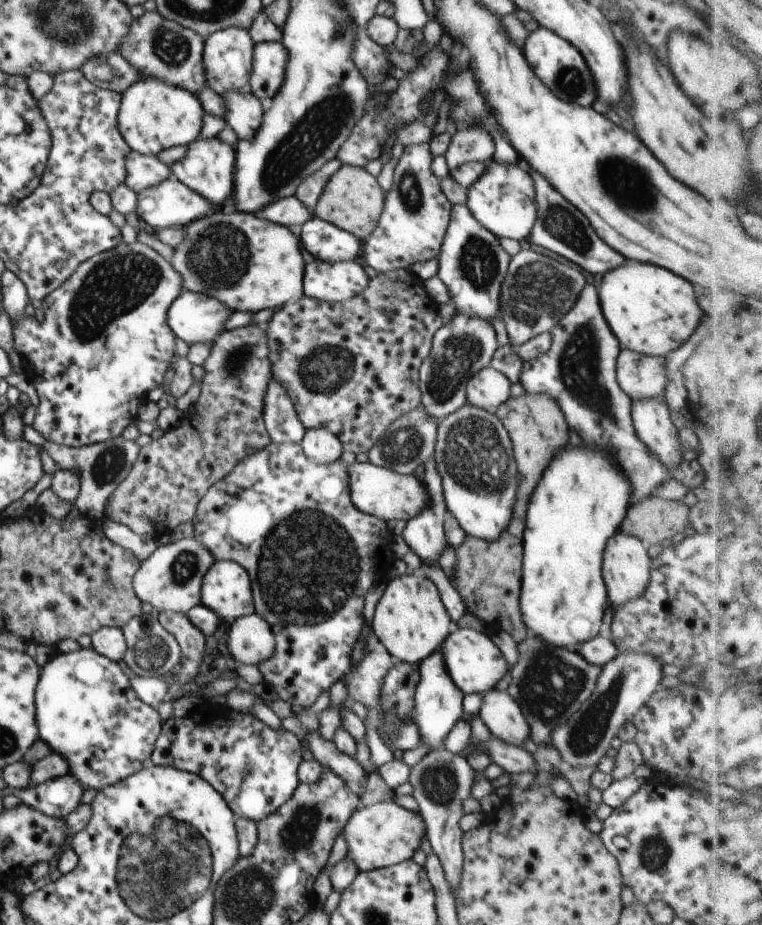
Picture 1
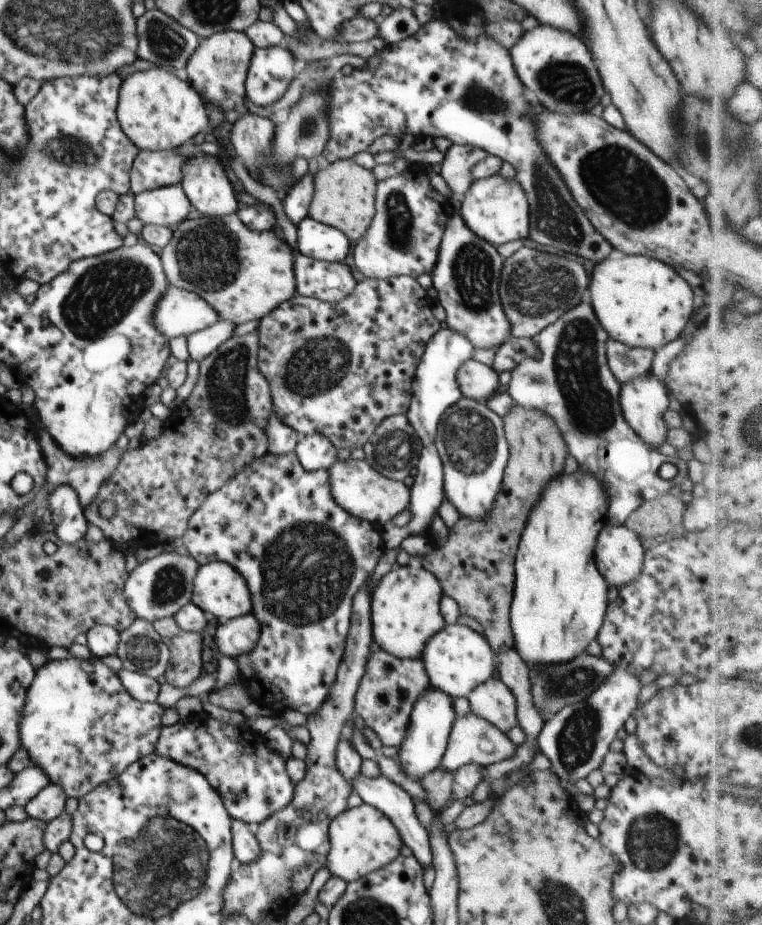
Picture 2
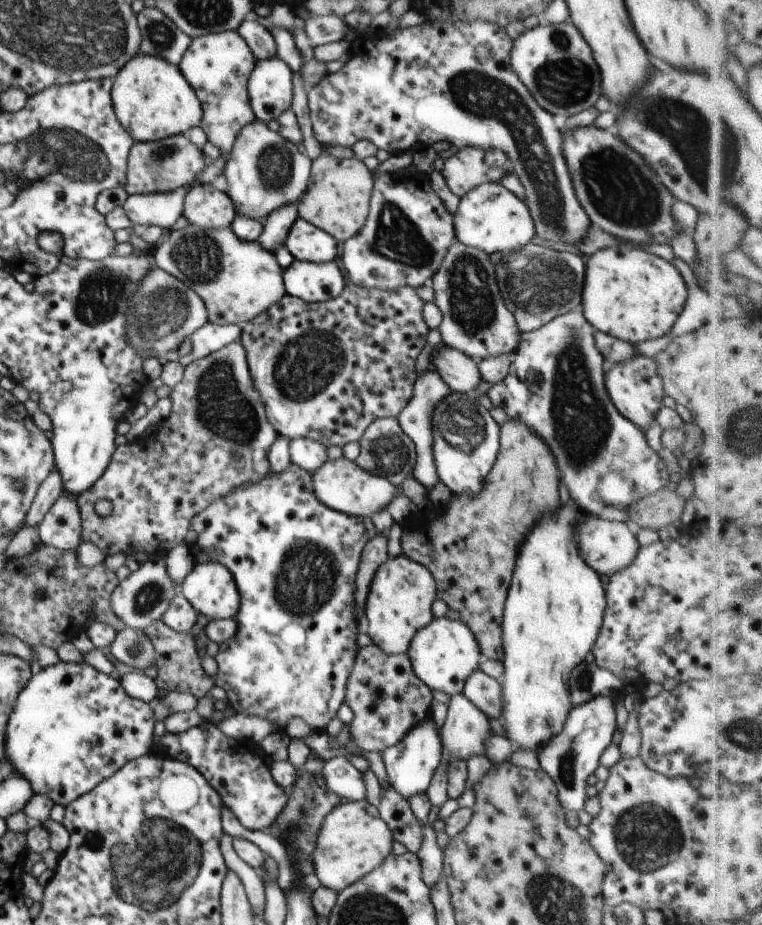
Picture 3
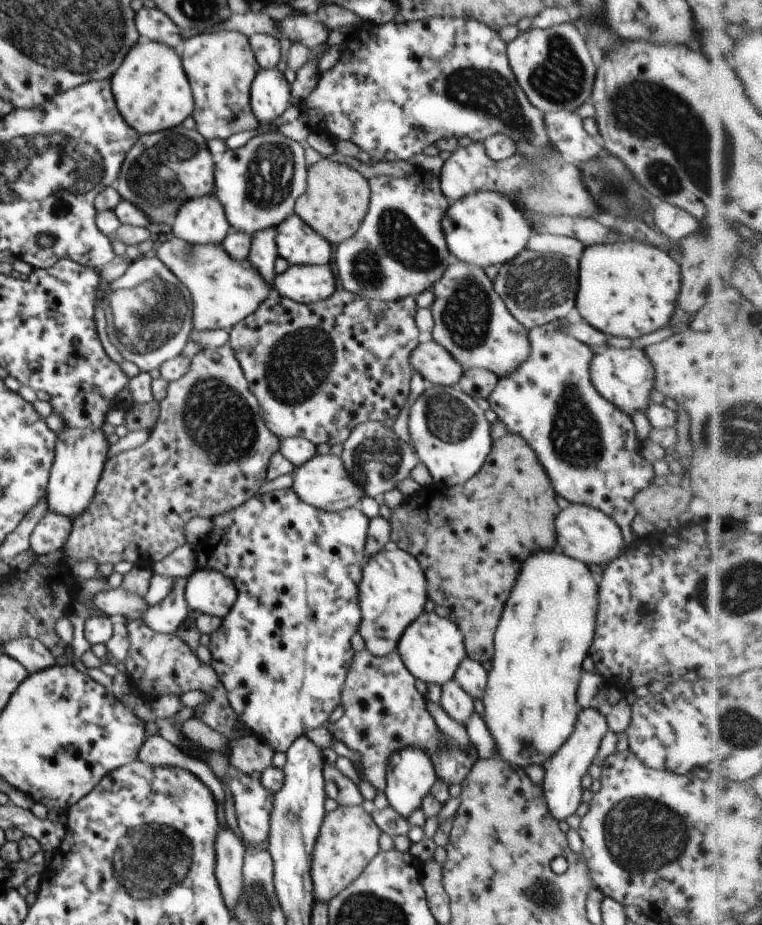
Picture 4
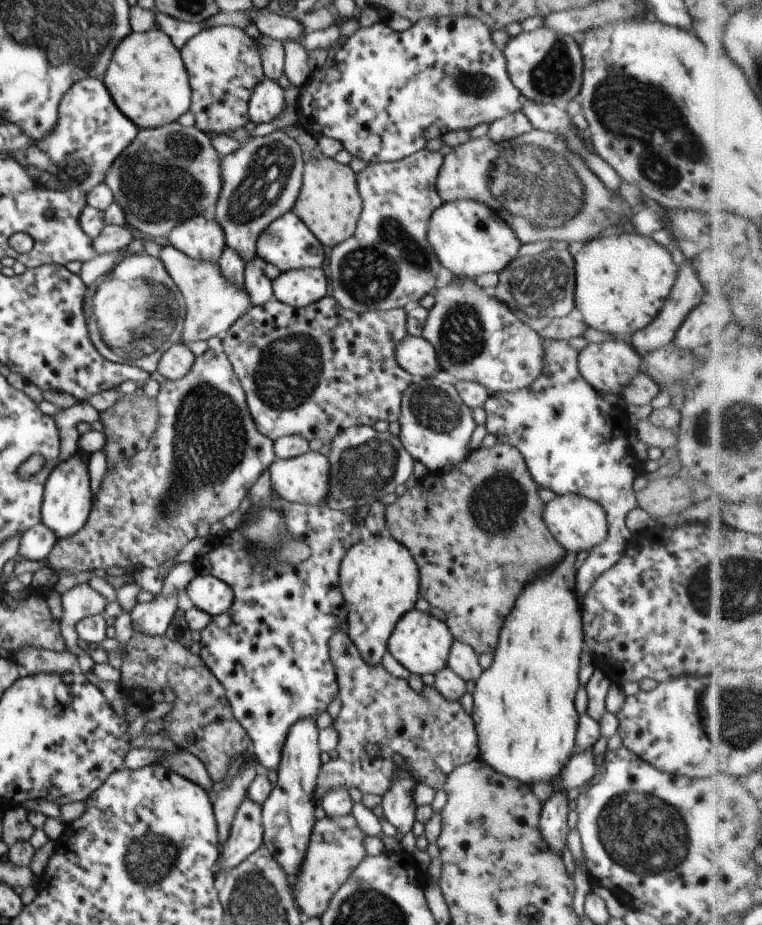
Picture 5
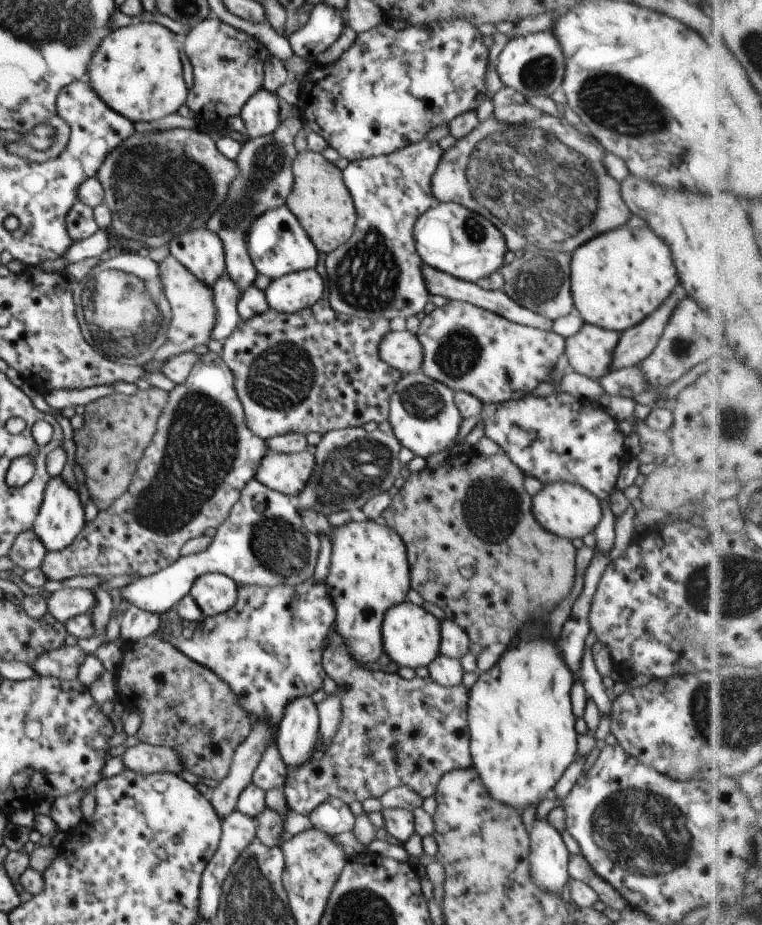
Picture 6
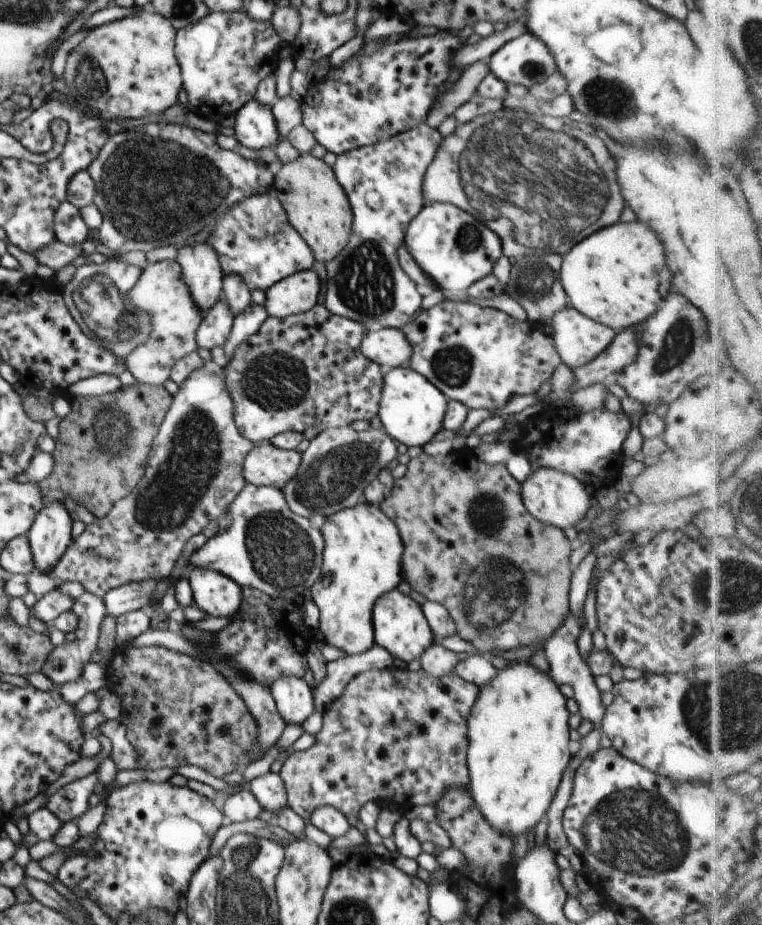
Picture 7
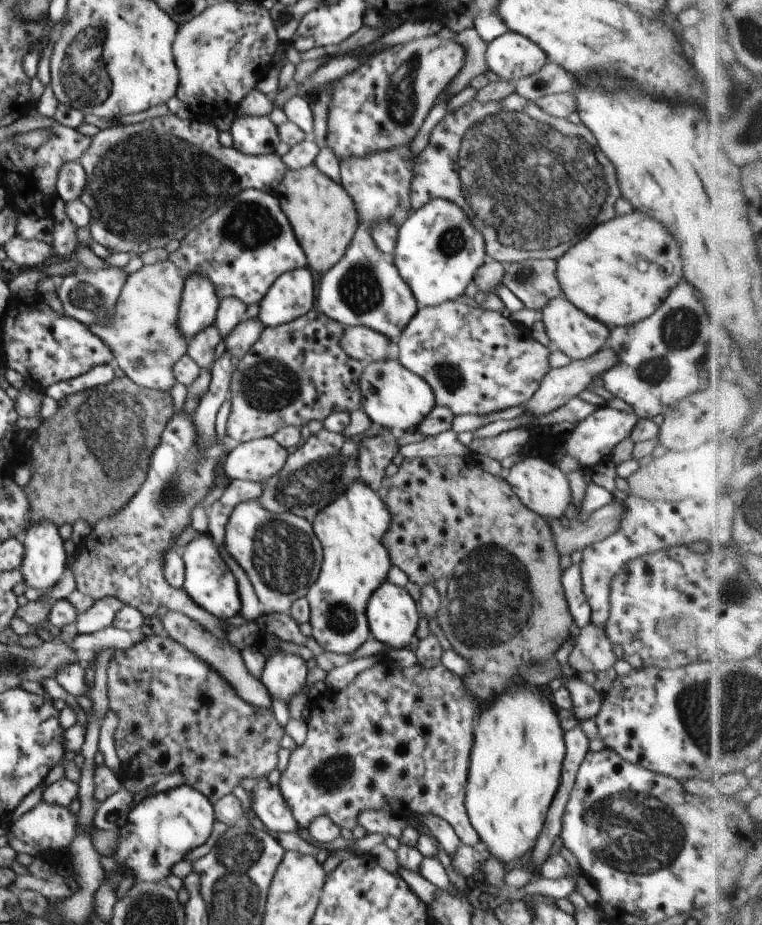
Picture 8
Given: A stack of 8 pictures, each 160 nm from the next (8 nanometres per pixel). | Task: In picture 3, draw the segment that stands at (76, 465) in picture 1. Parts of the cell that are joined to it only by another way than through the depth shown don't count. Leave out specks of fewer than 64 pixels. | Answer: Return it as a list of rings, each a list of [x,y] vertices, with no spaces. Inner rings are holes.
[[[56,467],[52,468],[45,481],[38,487],[33,503],[27,512],[25,527],[36,527],[51,509],[56,499],[65,492],[63,478]]]

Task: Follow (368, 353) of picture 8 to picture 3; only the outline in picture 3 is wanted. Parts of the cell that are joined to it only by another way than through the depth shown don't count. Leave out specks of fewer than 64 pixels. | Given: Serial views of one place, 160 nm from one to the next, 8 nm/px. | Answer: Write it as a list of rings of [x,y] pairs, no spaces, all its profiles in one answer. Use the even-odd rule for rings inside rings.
[[[440,348],[431,356],[431,365],[440,373],[452,392],[474,397],[483,381],[476,362],[458,349]]]

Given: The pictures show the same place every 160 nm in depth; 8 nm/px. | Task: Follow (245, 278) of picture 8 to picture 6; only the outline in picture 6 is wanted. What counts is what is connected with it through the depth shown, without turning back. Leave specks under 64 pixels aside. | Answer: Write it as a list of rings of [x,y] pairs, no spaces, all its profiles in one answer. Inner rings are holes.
[[[286,205],[266,211],[255,219],[246,235],[246,244],[256,270],[272,281],[288,273],[314,269],[318,264],[319,250]]]

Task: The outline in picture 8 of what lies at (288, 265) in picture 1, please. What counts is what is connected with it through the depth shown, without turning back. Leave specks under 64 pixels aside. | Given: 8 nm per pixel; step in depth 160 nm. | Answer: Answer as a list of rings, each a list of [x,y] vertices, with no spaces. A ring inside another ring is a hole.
[[[166,260],[157,262],[156,264],[144,265],[139,271],[129,274],[124,288],[121,290],[120,296],[118,297],[117,303],[115,304],[114,312],[112,315],[108,314],[106,318],[102,318],[102,322],[95,324],[106,324],[106,326],[91,326],[88,327],[96,336],[99,336],[110,348],[113,350],[115,356],[114,363],[118,363],[118,366],[124,371],[126,377],[132,382],[135,382],[141,387],[147,389],[154,389],[159,391],[168,391],[177,380],[174,378],[173,366],[175,362],[178,362],[179,358],[182,358],[183,354],[187,353],[189,342],[183,335],[183,332],[178,328],[178,311],[181,303],[181,296],[183,293],[183,279],[181,270],[172,261]]]

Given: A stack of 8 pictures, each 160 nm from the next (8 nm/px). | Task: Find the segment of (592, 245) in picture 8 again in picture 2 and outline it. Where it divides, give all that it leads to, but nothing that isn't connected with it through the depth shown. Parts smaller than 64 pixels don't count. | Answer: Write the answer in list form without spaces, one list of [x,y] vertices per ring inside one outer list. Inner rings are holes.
[[[613,249],[608,258],[595,265],[592,280],[589,281],[590,304],[609,338],[629,347],[656,351],[680,337],[685,328],[692,329],[690,319],[696,312],[695,294],[693,288],[680,276],[674,267],[661,260]]]

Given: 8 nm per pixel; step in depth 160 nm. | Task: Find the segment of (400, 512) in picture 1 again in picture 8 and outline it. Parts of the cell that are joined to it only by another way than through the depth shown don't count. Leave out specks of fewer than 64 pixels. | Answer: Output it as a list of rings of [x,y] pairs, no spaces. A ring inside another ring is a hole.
[[[273,436],[246,441],[228,452],[223,470],[230,479],[264,484],[283,469],[289,453]]]

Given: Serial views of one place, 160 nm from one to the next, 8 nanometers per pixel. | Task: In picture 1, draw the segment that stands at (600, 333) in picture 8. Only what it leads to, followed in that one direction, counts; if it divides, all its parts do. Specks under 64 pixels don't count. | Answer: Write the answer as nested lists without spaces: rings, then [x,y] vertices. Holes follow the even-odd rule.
[[[644,399],[632,403],[631,417],[638,438],[648,447],[648,450],[656,457],[667,469],[676,469],[683,460],[679,441],[679,430],[674,426],[671,414],[668,411],[664,400]]]

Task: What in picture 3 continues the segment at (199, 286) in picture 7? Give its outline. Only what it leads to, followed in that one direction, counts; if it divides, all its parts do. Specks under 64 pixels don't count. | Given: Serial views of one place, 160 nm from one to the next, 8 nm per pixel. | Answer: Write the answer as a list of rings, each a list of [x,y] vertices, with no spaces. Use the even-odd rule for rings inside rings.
[[[192,185],[185,194],[183,216],[190,225],[213,229],[231,226],[237,210],[226,192],[212,185]]]

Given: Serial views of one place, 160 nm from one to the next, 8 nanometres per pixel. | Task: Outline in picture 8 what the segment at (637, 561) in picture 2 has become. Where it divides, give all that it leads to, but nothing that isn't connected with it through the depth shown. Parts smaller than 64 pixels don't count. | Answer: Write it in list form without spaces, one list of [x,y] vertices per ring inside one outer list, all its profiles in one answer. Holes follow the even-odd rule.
[[[542,456],[536,458],[523,457],[520,462],[506,471],[505,478],[522,504],[546,520],[560,520],[573,500],[566,474],[558,468],[558,465],[552,464]]]

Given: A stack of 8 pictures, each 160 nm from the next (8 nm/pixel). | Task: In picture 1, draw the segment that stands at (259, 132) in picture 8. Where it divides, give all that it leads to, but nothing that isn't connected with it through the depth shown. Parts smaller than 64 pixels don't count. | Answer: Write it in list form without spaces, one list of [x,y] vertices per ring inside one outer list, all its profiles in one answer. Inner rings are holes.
[[[280,42],[255,43],[249,86],[260,99],[272,98],[282,86],[288,51]]]

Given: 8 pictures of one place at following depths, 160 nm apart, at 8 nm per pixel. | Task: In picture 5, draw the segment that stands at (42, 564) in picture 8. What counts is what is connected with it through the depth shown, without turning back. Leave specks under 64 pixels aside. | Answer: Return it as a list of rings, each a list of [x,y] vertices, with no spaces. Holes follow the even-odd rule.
[[[81,449],[59,463],[51,470],[43,492],[41,506],[41,522],[48,525],[59,539],[72,536],[88,523],[89,514],[93,505],[88,462],[82,459]]]

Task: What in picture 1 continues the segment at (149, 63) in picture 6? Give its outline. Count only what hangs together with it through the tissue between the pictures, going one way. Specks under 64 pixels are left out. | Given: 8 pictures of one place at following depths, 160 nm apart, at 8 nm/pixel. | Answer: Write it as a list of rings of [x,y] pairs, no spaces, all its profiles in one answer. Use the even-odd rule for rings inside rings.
[[[140,79],[121,95],[117,114],[119,134],[132,151],[143,155],[157,155],[172,147],[186,147],[198,139],[205,114],[199,98],[190,91],[158,79]]]

